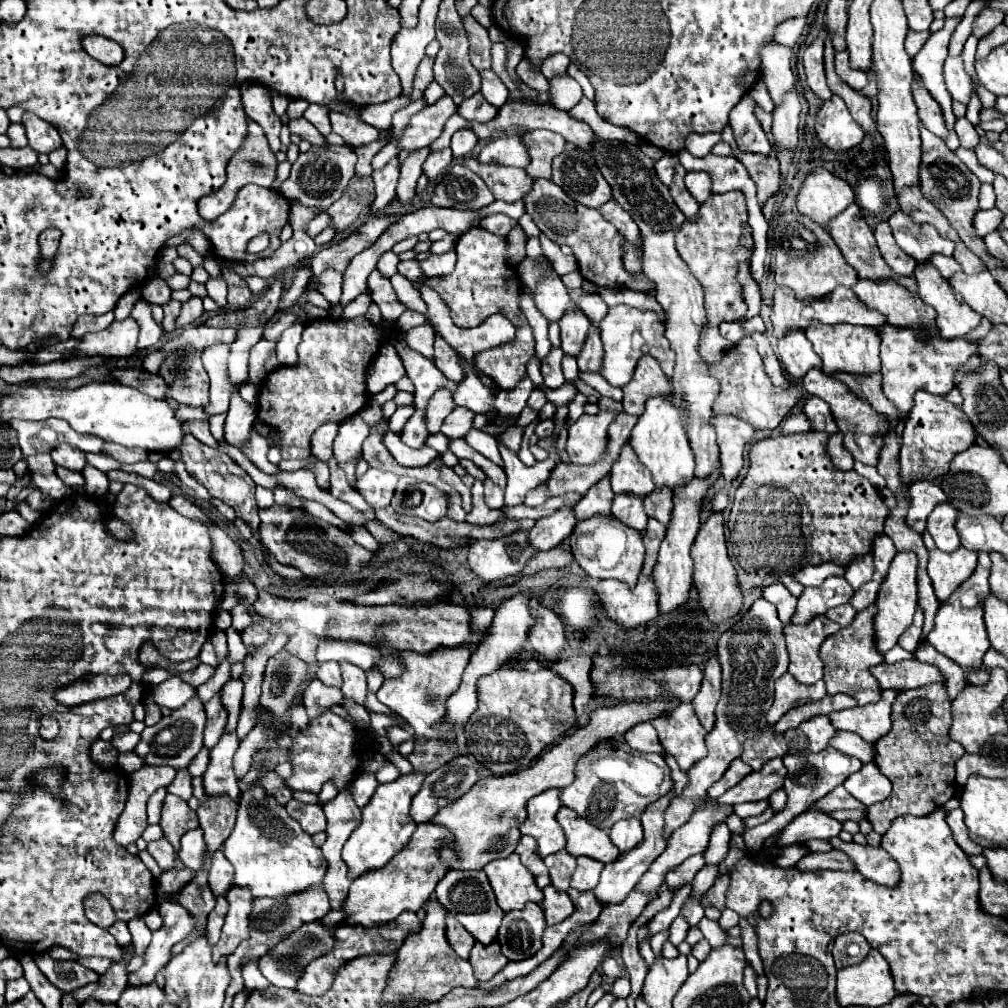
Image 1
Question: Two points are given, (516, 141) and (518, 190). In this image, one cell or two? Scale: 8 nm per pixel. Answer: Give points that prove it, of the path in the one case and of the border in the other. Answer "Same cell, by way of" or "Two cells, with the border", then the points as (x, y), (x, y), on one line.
Two cells, with the border (478, 158), (478, 161), (482, 163), (494, 162), (499, 163), (503, 166), (519, 167), (526, 169)

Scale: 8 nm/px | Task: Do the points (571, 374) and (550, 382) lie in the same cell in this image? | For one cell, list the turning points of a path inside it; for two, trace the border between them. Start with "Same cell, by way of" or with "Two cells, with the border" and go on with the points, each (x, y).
Two cells, with the border (564, 354), (562, 359), (562, 371), (566, 381)

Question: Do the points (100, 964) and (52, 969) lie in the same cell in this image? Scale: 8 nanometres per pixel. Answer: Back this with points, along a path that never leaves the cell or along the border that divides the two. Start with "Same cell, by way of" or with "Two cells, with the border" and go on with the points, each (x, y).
Two cells, with the border (76, 961), (81, 966), (84, 966), (85, 968), (88, 968), (89, 970), (92, 970), (93, 972), (96, 972), (100, 975)

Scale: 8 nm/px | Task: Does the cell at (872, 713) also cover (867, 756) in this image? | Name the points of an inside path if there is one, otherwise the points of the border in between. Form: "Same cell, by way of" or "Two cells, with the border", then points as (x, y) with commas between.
Two cells, with the border (836, 731), (848, 730), (849, 732), (855, 732), (855, 734), (862, 736), (869, 744), (874, 745)

